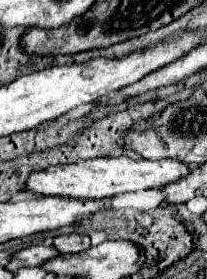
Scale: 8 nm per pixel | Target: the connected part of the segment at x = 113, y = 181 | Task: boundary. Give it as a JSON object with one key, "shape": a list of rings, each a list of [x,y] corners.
{"shape":[[[126,155],[112,157],[112,159],[100,157],[100,159],[86,159],[86,161],[32,171],[26,179],[24,189],[40,197],[104,199],[104,197],[114,197],[120,193],[130,193],[130,191],[140,191],[140,189],[158,189],[188,175],[188,171],[190,169],[184,163],[174,161],[174,159],[148,161],[148,159],[130,159]]]}

